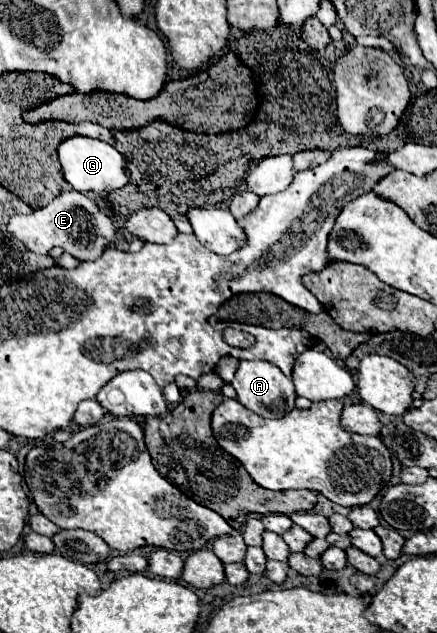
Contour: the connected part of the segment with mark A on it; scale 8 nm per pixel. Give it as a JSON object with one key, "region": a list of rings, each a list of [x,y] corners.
{"region":[[[242,360],[236,370],[236,378],[234,378],[232,386],[238,394],[238,400],[248,410],[252,410],[254,414],[258,414],[262,418],[284,418],[286,414],[290,414],[294,410],[296,392],[294,392],[292,380],[286,378],[280,368],[276,368],[274,364],[270,364],[266,360]]]}

